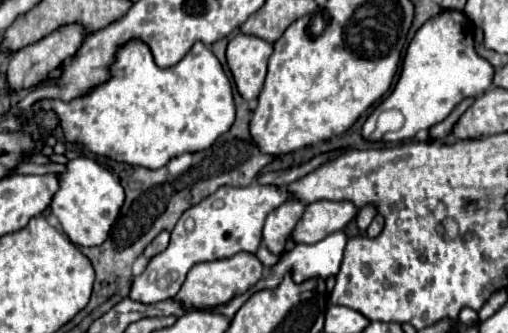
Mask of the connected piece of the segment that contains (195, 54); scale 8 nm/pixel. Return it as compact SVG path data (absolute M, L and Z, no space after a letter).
M129 41L119 49L117 61L111 67L111 79L107 83L95 87L85 97L73 99L69 103L55 99L55 101L41 101L39 107L57 113L67 141L77 141L95 155L103 155L115 161L147 169L159 169L181 153L205 151L235 121L231 83L219 59L203 43L195 43L177 65L161 69L155 65L153 55L145 43Z

